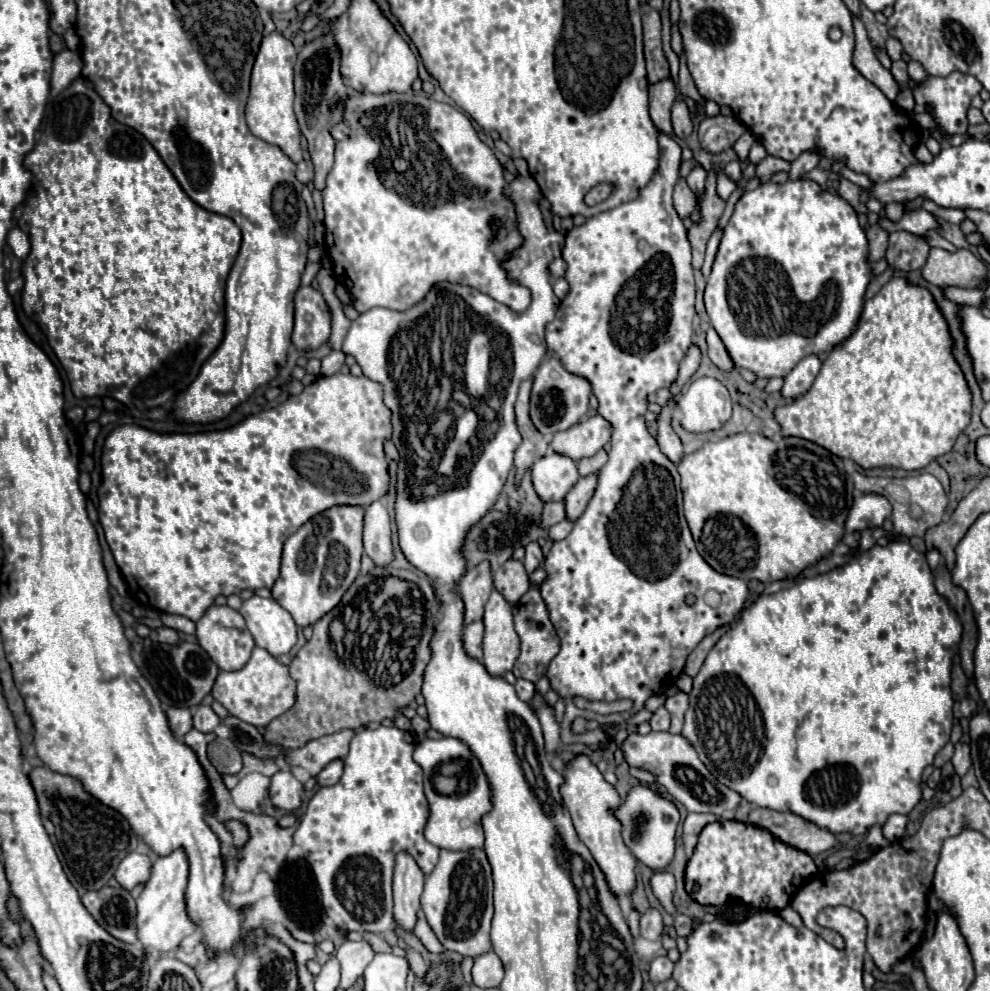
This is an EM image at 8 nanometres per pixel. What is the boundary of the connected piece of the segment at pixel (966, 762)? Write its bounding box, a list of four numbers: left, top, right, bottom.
[952,744,972,776]

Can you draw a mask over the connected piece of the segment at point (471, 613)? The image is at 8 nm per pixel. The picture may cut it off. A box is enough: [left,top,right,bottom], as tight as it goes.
[460,560,494,624]

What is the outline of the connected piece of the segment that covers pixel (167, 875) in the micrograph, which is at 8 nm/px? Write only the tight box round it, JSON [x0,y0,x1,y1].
[136,848,196,952]

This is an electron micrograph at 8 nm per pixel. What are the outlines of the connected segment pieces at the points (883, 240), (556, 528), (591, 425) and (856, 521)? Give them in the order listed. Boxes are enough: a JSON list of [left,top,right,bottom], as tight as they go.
[[866,224,888,262],[550,518,574,540],[552,414,612,462],[846,492,892,532]]

